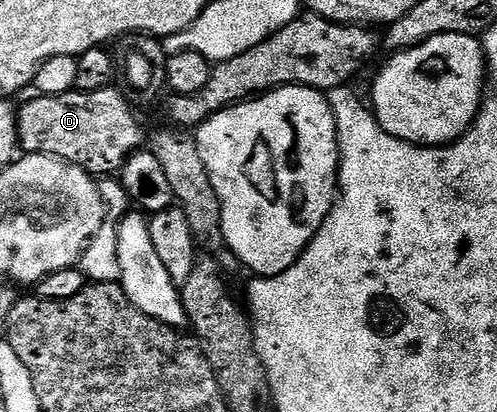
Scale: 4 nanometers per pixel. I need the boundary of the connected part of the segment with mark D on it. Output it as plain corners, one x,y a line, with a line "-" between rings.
111,86
104,90
96,90
95,92
79,92
71,90
60,94
59,96
35,95
35,100
30,100
26,105
17,109
18,114
18,142
21,151
26,154
44,154
45,156
55,156
61,160
66,160
69,164
80,166
85,172
90,173
95,178
110,178
115,174
121,173
122,167
126,165
126,160
131,154
139,151
143,147
142,144
142,124
138,121
138,116
134,113
134,108
117,92
117,87

